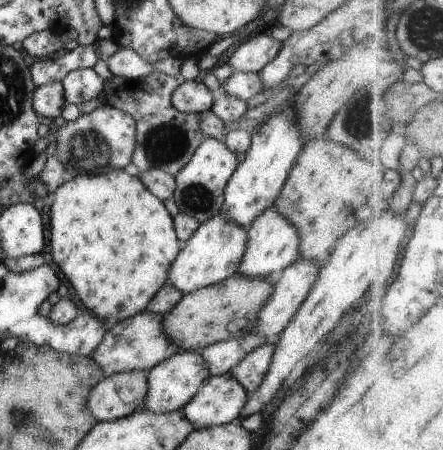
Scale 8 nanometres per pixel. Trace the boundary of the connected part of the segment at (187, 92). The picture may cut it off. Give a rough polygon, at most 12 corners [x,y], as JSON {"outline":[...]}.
{"outline":[[201,78],[182,80],[171,95],[179,112],[211,110],[216,93]]}

